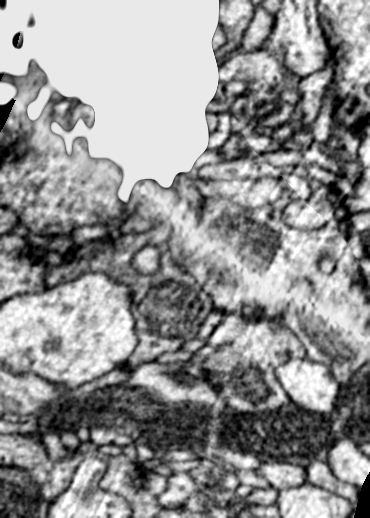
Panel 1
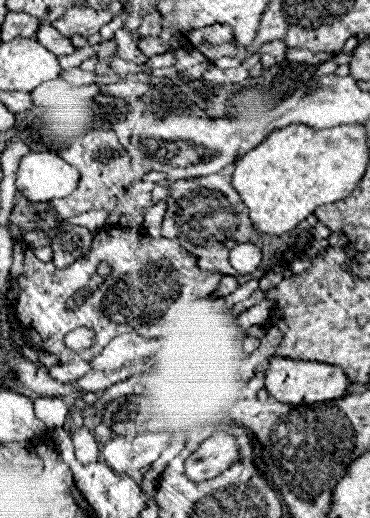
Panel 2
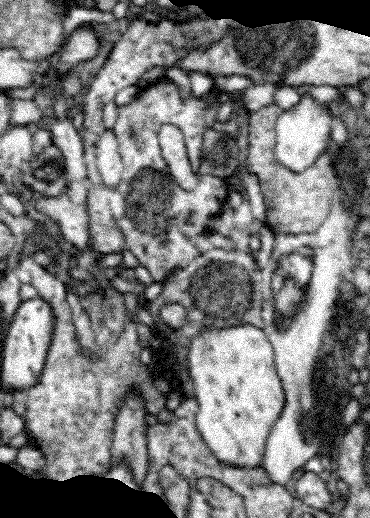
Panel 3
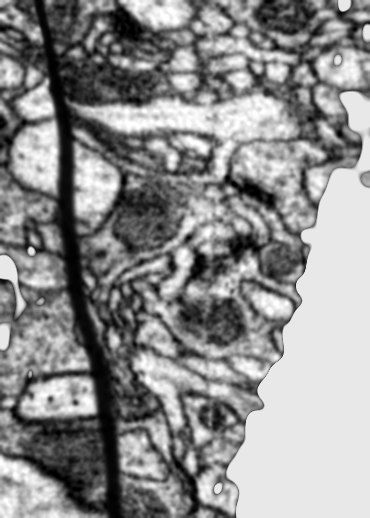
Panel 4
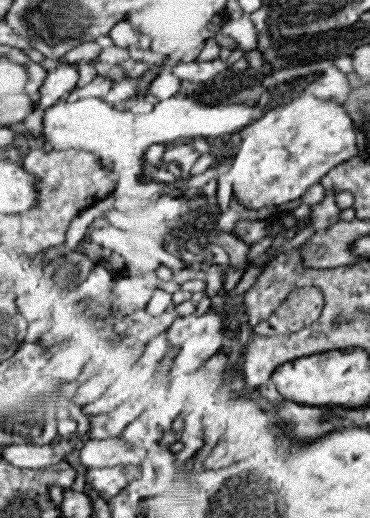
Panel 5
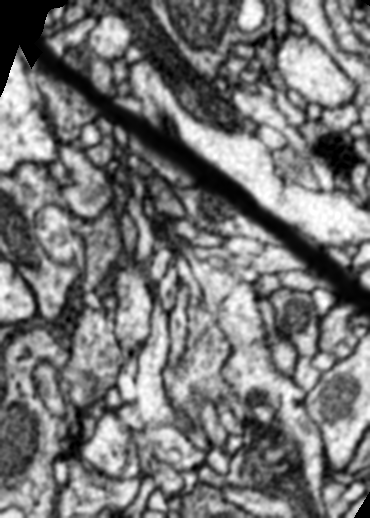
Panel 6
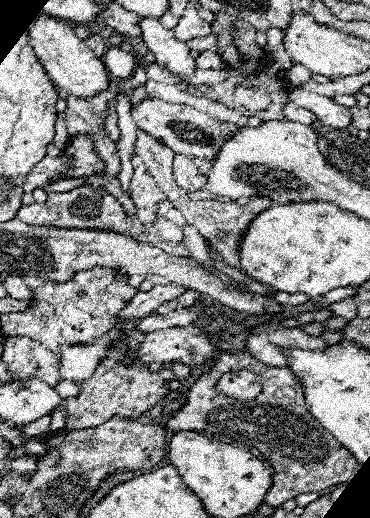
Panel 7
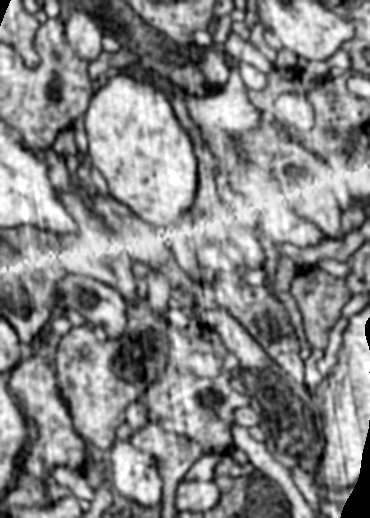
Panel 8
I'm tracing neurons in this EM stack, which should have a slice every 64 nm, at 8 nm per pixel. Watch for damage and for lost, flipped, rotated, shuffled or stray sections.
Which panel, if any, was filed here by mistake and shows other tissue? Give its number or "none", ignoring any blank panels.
none

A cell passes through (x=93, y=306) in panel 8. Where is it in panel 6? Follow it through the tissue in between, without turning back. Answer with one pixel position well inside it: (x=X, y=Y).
(x=131, y=329)

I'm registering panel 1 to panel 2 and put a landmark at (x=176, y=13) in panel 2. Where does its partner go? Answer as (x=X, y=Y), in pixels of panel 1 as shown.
(x=138, y=510)

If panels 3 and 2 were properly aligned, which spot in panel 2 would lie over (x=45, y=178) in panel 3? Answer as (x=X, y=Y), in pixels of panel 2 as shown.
(x=136, y=416)

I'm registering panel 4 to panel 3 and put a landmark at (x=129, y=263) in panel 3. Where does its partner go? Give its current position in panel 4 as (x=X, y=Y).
(x=134, y=315)

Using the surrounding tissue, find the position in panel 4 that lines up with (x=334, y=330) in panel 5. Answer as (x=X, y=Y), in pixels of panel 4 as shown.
(x=58, y=356)

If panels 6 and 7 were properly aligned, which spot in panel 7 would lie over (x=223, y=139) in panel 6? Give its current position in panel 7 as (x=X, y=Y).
(x=309, y=151)

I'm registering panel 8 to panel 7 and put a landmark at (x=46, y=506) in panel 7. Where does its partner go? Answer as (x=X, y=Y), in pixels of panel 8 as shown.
(x=32, y=506)

